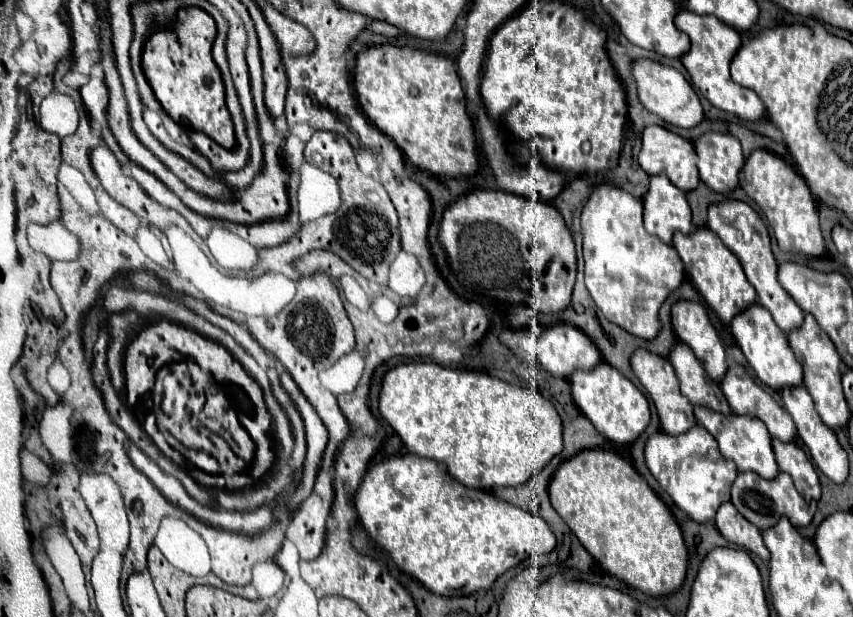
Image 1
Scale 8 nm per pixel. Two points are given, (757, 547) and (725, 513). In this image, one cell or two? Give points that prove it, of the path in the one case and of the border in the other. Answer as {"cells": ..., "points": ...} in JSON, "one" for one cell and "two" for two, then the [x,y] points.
{"cells":"one","points":[[744,540]]}

